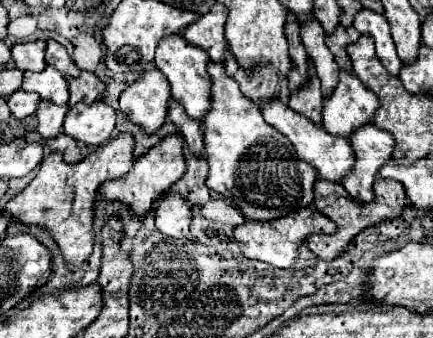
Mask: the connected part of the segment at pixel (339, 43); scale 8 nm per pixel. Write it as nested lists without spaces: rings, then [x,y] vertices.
[[[338,25],[336,33],[332,33],[332,37],[326,37],[326,45],[332,51],[340,69],[352,71],[352,61],[346,53],[346,47],[358,39],[360,39],[360,33],[354,27],[340,27],[340,25]]]

